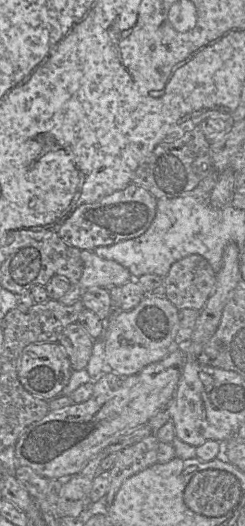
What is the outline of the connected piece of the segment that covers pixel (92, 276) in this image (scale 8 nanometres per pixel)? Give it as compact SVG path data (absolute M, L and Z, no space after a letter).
M91 250L80 252L83 271L78 285L84 289L91 287L119 287L135 279L131 273L119 263L101 258Z

